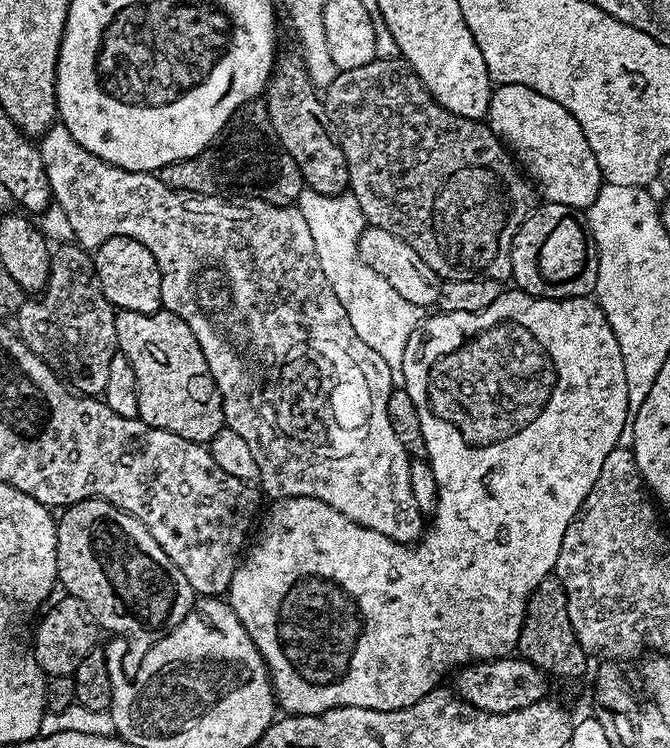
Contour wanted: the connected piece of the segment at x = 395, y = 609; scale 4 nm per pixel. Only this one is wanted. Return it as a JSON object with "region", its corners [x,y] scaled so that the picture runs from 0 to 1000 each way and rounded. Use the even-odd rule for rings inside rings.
{"region":[[[775,388],[763,389],[748,389],[742,401],[712,417],[657,414],[652,416],[652,422],[634,421],[606,457],[594,497],[600,504],[600,517],[612,519],[606,521],[606,527],[612,527],[612,537],[618,537],[630,599],[639,603],[636,614],[651,646],[651,672],[643,686],[645,707],[640,711],[637,707],[619,725],[585,722],[581,717],[531,701],[516,693],[516,687],[499,682],[499,676],[475,666],[455,663],[407,667],[401,672],[406,675],[401,676],[394,697],[393,690],[387,697],[385,710],[367,742],[352,755],[352,766],[337,793],[337,807],[388,870],[388,878],[400,892],[400,908],[406,912],[410,940],[416,945],[419,941],[425,953],[437,957],[467,957],[494,947],[593,952],[596,947],[610,947],[631,930],[640,929],[655,916],[651,913],[682,890],[757,878],[770,866],[785,805],[797,783],[803,783],[803,778],[809,778],[816,770],[825,769],[845,703],[851,703],[875,660],[881,660],[887,644],[893,642],[899,618],[904,618],[904,607],[910,607],[910,602],[916,602],[927,592],[925,582],[930,578],[933,582],[934,568],[940,561],[940,541],[928,468],[904,420],[888,400],[864,396],[855,401],[806,401],[801,396]],[[651,492],[672,492],[666,519],[654,519],[654,513],[645,513],[642,505],[654,505]]]}

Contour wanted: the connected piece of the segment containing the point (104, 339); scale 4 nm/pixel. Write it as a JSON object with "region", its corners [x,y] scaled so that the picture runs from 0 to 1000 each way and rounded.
{"region":[[[101,324],[91,325],[85,332],[90,333],[78,337],[78,368],[72,370],[70,385],[58,398],[37,400],[21,424],[21,439],[30,456],[69,491],[85,500],[106,497],[101,513],[110,524],[146,532],[157,524],[160,501],[164,500],[164,484],[176,473],[173,464],[175,413],[169,412],[158,393],[152,393],[139,358],[139,344],[127,333]]]}

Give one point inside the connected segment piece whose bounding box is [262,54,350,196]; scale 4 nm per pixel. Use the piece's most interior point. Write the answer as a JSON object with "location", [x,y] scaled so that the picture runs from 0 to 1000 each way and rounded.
{"location":[442,147]}

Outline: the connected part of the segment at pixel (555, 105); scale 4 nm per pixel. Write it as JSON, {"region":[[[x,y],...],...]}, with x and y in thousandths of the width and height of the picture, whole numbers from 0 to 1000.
{"region":[[[748,112],[731,131],[725,164],[734,178],[755,194],[785,231],[787,239],[799,247],[804,261],[806,257],[812,261],[810,266],[816,271],[851,275],[861,281],[876,279],[884,273],[899,245],[896,223],[875,190],[875,179],[869,179],[869,168],[863,168],[857,152],[851,152],[845,142],[778,112]]]}

